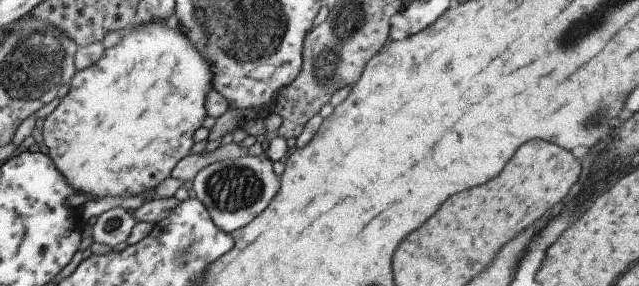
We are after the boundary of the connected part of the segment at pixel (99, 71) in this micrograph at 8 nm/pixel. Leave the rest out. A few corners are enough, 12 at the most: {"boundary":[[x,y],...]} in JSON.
{"boundary":[[177,21],[130,23],[40,129],[90,200],[189,153],[211,73]]}

